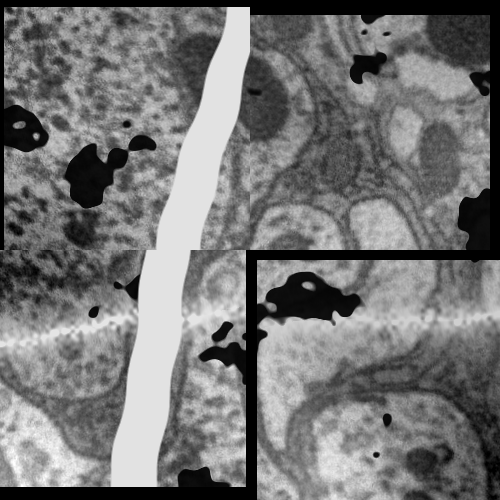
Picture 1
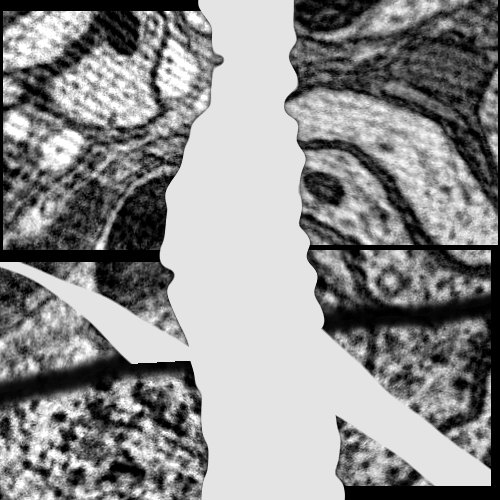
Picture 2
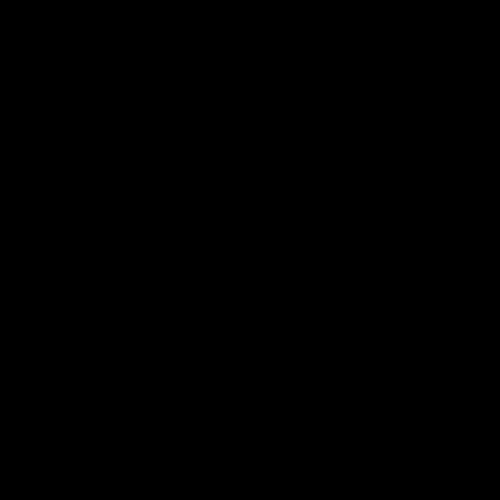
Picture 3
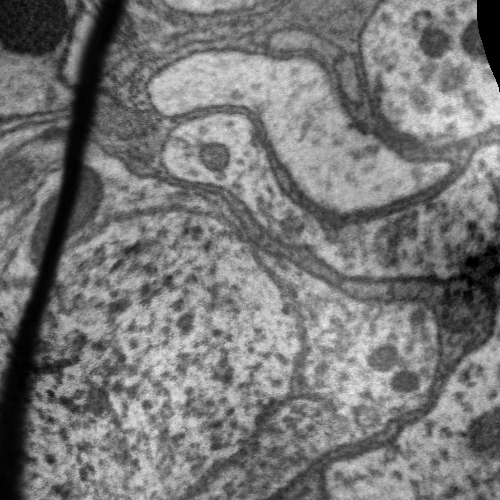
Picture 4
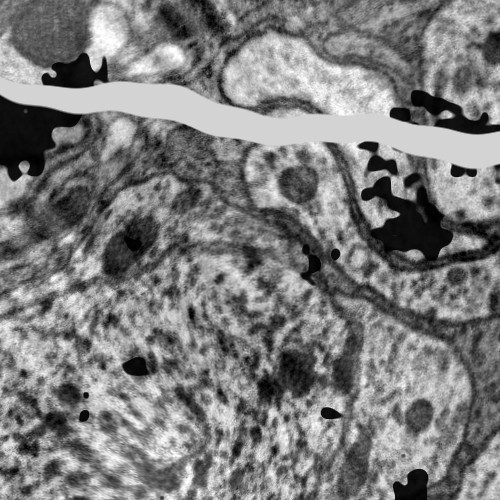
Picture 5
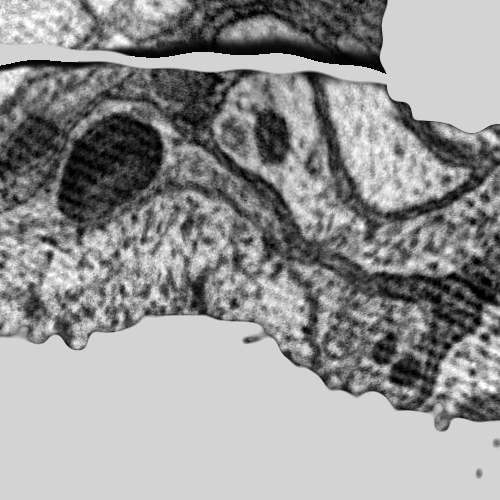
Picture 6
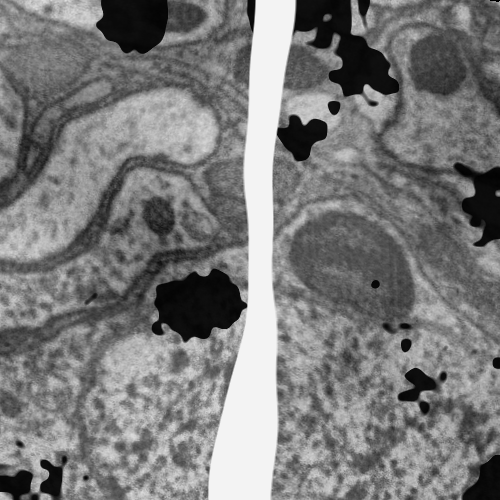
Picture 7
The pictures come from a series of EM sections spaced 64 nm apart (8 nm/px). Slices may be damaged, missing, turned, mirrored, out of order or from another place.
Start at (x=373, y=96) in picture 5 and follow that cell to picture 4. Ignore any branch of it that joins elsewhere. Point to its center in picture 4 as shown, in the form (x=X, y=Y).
(x=340, y=167)

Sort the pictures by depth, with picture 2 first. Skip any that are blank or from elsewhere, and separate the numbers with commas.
2, 7, 6, 4, 1, 5

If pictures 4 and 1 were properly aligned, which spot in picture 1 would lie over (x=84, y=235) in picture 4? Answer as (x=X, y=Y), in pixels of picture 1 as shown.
(x=186, y=115)

